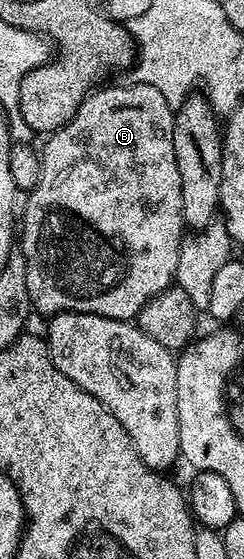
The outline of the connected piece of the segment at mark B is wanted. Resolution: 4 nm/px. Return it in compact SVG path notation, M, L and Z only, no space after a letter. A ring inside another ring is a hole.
M130 82L130 84L117 84L114 88L105 88L106 86L98 87L96 90L89 93L85 97L84 102L79 106L77 113L65 123L62 128L57 129L48 137L49 140L45 144L45 149L40 149L39 155L41 158L41 177L39 182L34 186L32 192L29 193L29 201L27 202L27 208L23 217L23 223L19 228L19 250L23 254L25 259L25 265L27 266L27 294L29 295L29 303L36 311L42 314L56 314L58 312L90 312L96 316L106 316L112 320L123 320L126 322L132 321L143 310L143 306L148 300L152 300L154 296L159 295L160 292L164 292L166 288L170 287L174 283L177 275L177 259L181 253L181 242L183 239L183 233L181 228L186 227L185 219L183 218L183 186L181 185L181 179L179 178L179 166L175 163L175 146L173 145L173 118L175 115L174 105L167 102L167 98L163 98L163 94L159 94L159 90L155 90L155 86L147 86L146 84L139 84L136 82ZM80 176L109 176L109 217L105 217L105 212L101 208L97 208L93 212L93 216L85 216L85 212L81 209L81 200L77 196L73 196L73 192L69 188L60 188L59 185L53 184L56 180L77 180Z

